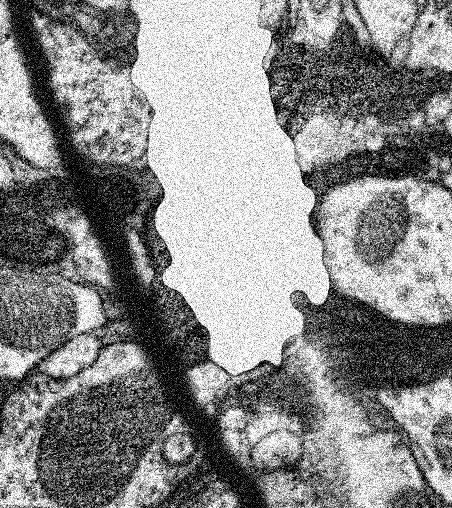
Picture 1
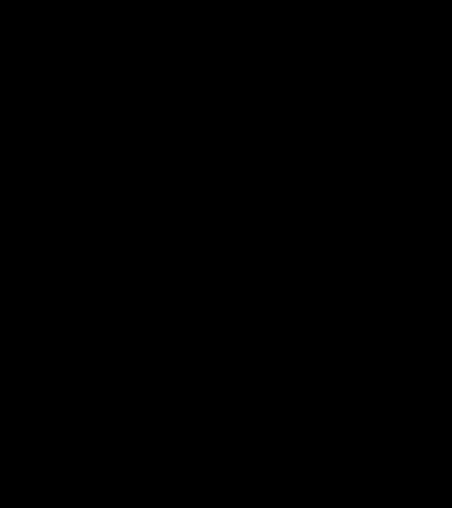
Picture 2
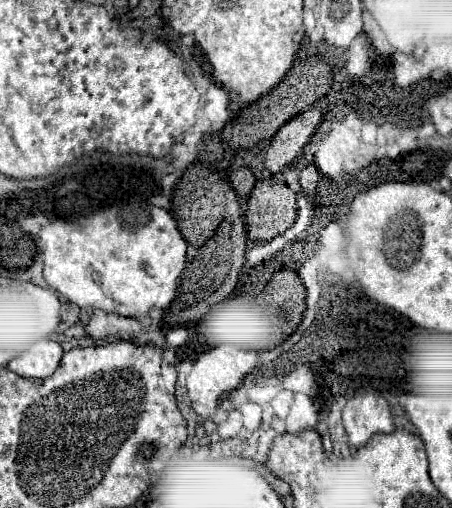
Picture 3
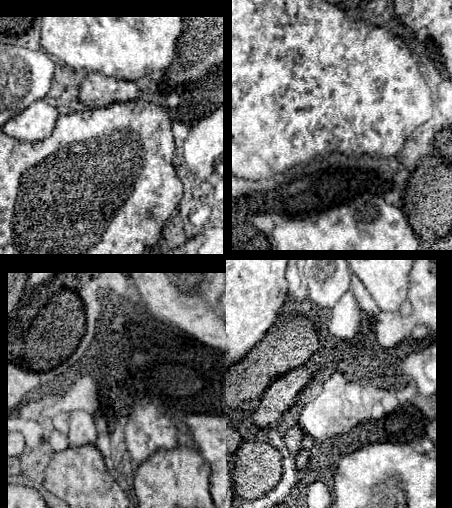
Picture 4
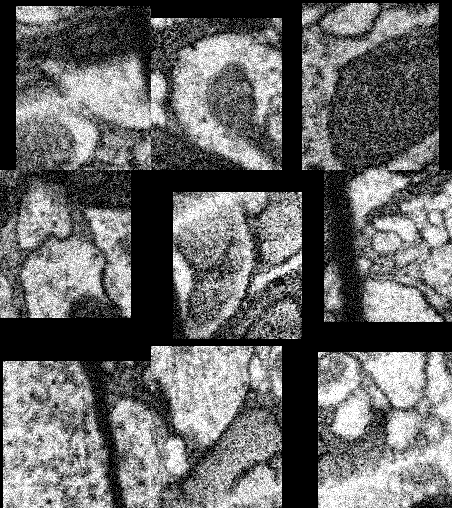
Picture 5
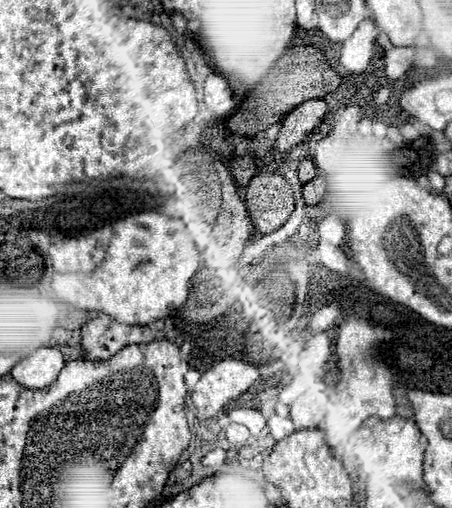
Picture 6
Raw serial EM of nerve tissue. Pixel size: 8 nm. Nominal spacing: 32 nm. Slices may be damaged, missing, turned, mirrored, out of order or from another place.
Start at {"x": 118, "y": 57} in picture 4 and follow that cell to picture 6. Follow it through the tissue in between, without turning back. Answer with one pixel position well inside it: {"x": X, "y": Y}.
{"x": 139, "y": 269}

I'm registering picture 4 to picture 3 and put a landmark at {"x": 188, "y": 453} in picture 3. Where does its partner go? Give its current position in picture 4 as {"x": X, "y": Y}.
{"x": 184, "y": 216}

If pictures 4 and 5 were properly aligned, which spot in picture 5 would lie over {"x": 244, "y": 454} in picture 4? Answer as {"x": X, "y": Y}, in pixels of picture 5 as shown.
{"x": 268, "y": 216}

